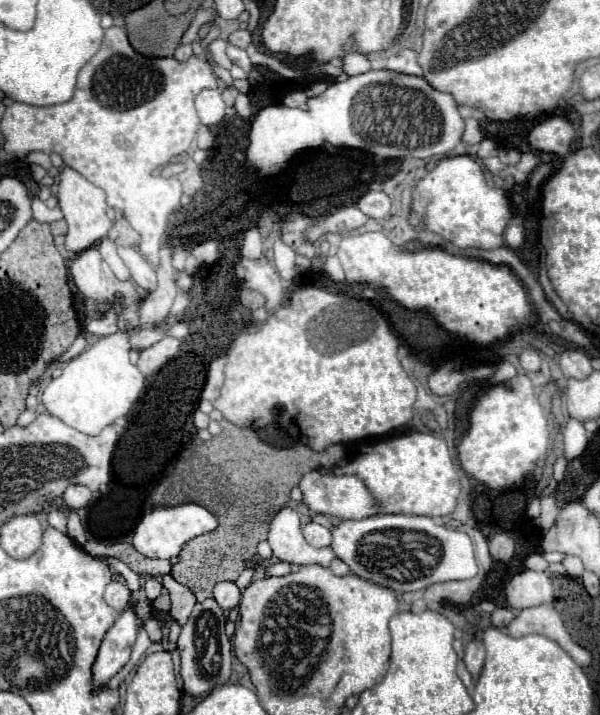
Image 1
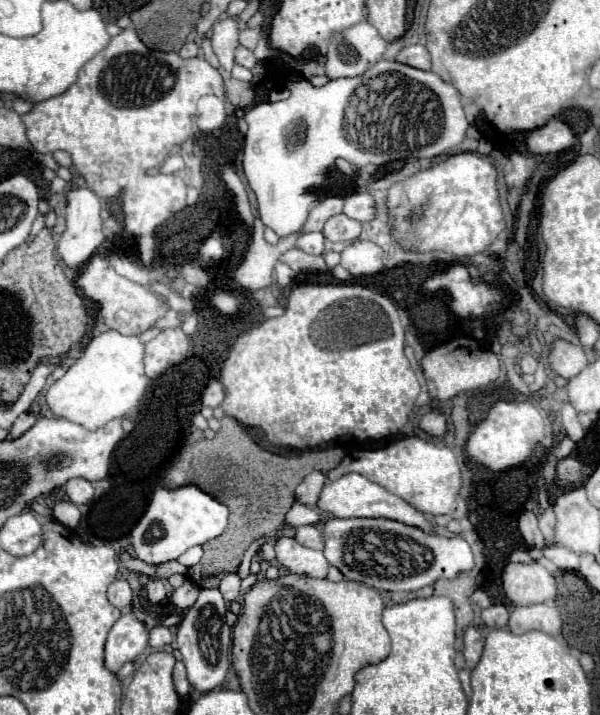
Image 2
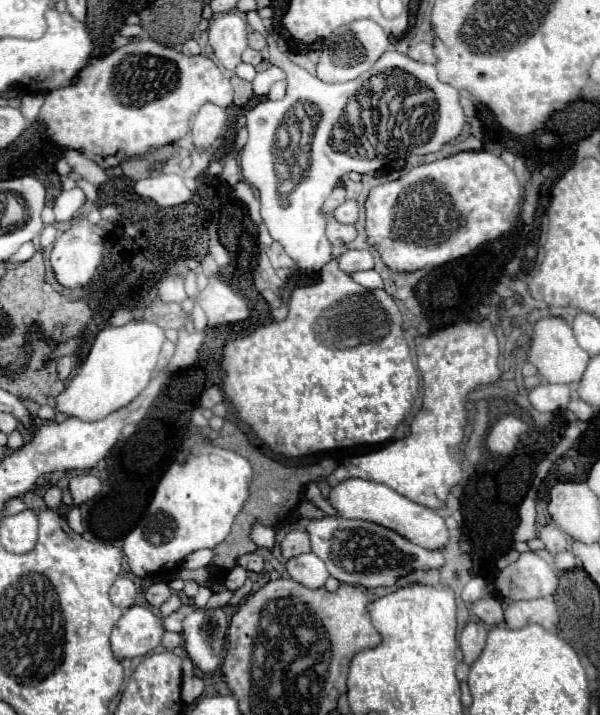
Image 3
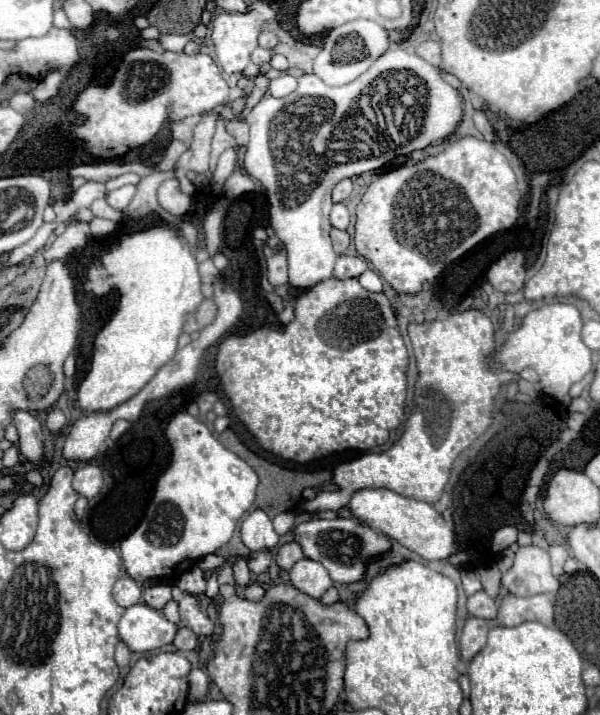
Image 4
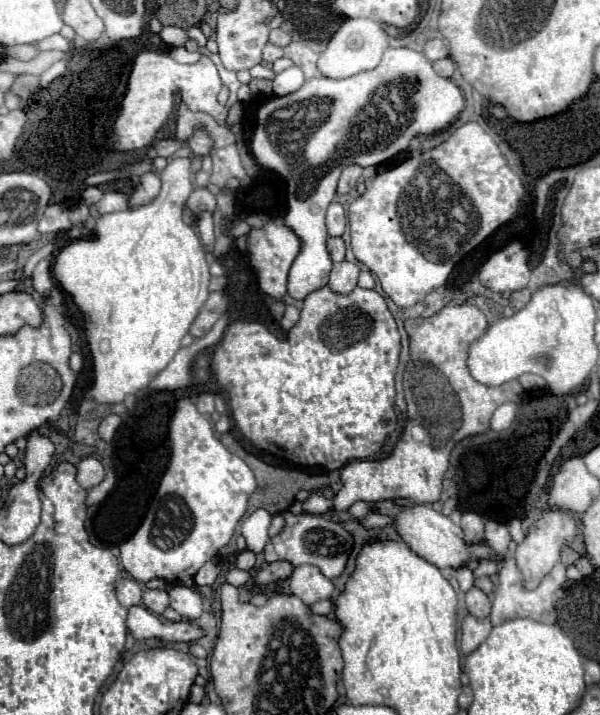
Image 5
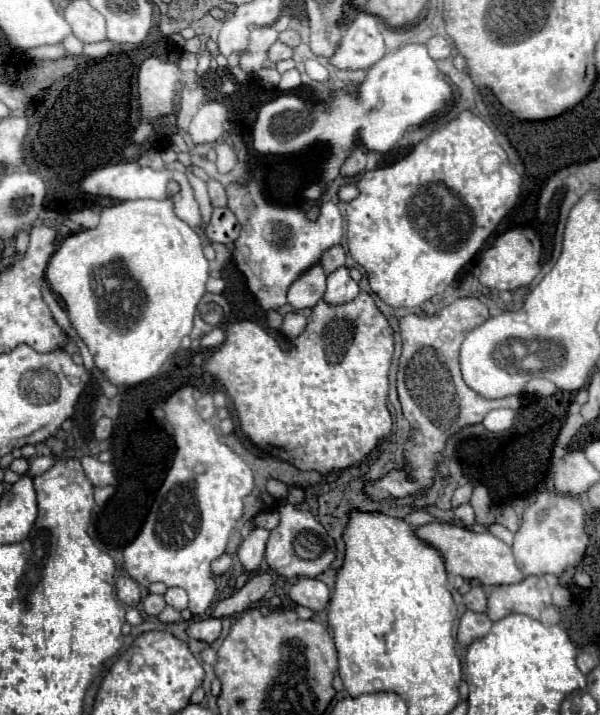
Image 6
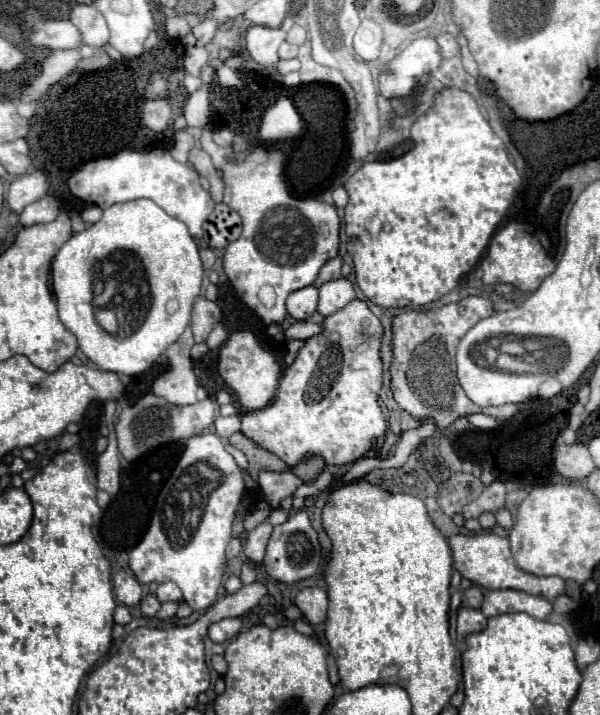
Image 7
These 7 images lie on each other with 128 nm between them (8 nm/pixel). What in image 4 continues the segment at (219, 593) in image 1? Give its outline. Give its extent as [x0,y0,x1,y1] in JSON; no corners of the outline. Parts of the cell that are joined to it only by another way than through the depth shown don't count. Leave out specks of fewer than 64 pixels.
[234,558,250,586]

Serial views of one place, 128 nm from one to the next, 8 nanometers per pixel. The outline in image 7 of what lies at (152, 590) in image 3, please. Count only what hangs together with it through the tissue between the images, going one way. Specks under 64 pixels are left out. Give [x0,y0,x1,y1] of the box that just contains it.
[140,594,160,616]

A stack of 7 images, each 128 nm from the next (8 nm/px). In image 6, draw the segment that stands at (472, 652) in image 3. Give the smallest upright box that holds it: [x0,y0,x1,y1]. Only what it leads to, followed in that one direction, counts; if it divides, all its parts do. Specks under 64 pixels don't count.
[458,610,492,646]

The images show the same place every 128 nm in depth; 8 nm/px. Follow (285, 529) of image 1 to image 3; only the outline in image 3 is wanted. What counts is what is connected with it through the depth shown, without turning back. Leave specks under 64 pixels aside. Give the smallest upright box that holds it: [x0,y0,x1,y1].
[286,552,330,590]

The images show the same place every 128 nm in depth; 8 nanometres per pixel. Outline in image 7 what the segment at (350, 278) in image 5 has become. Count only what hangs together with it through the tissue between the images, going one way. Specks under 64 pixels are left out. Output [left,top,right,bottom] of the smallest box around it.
[318,278,354,316]

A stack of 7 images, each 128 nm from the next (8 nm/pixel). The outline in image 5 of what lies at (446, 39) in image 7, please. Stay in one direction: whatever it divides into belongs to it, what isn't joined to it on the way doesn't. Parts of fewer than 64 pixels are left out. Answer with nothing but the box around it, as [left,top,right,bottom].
[424,38,450,62]

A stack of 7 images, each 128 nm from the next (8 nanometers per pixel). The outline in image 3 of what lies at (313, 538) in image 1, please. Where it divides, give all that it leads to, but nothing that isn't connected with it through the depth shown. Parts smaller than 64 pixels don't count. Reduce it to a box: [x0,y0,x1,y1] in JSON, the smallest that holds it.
[280,528,310,560]

